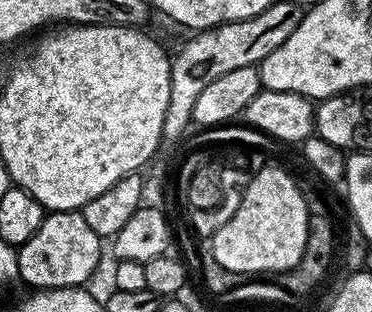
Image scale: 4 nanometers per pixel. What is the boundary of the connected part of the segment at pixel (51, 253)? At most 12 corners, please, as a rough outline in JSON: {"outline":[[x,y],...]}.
{"outline":[[82,211],[52,212],[18,245],[20,281],[78,288],[101,238]]}

